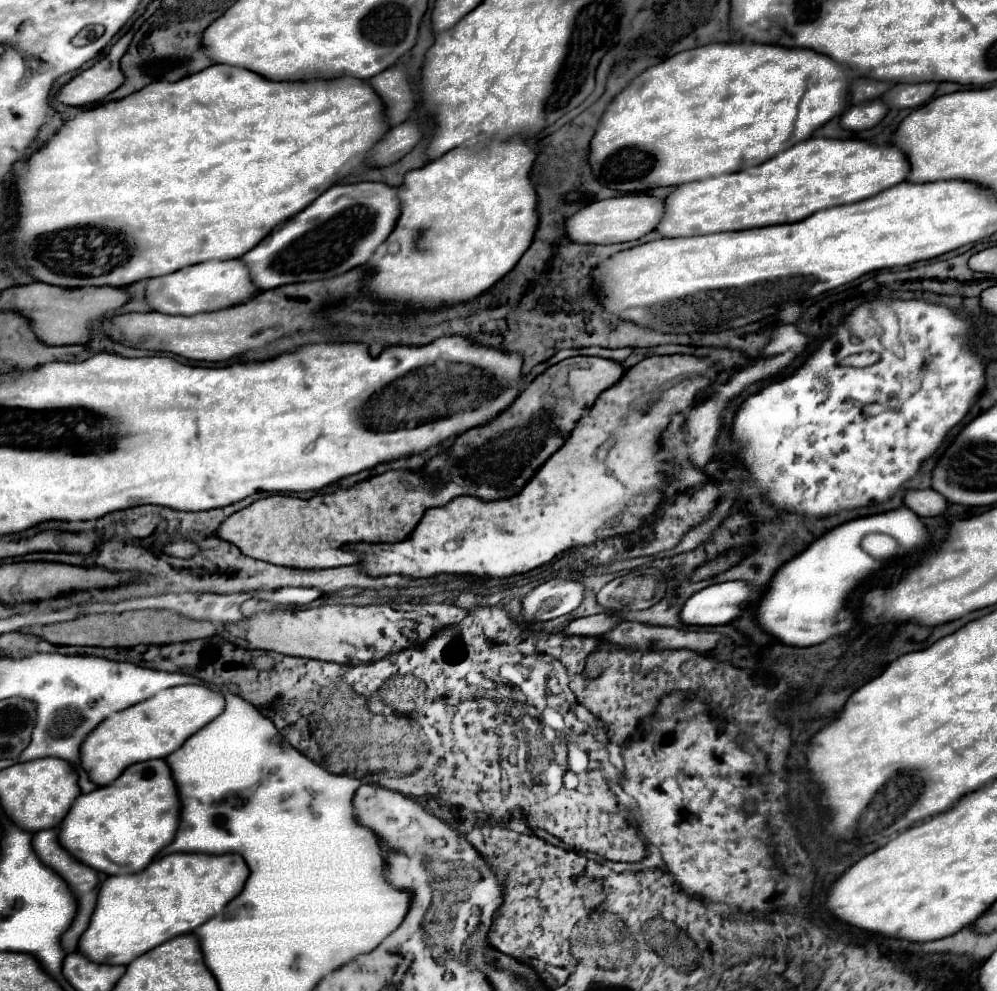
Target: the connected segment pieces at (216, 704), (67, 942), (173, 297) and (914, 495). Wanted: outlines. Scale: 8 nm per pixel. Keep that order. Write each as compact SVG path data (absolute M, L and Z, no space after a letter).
M180 685L160 691L102 721L82 743L82 767L96 785L110 785L126 767L138 761L164 759L174 753L174 749L180 749L186 737L192 737L202 725L214 721L214 717L222 713L222 705L226 705L222 693L204 685Z
M54 827L54 829L46 829L46 831L42 831L42 833L34 833L32 845L34 845L34 851L38 853L40 861L42 861L46 867L54 869L54 871L70 885L72 893L74 893L76 899L78 899L78 915L76 915L74 923L70 925L70 929L62 935L62 945L64 945L66 953L72 953L72 951L78 949L78 939L80 939L80 935L86 931L86 925L88 925L90 915L92 915L94 905L96 905L98 889L102 887L102 881L106 879L106 875L100 873L100 871L96 871L96 869L90 869L88 865L84 865L84 863L80 863L78 859L74 859L66 849L62 849L62 845L60 845L60 841L58 841L58 829L56 829L56 827Z
M228 259L228 261L204 261L198 265L184 267L164 277L156 277L148 281L146 299L148 305L166 315L196 315L196 313L210 313L228 309L252 299L260 289L254 289L250 281L250 271L242 261Z
M934 489L906 491L904 503L906 503L906 507L910 507L920 517L938 517L938 515L944 515L948 511L948 507L950 507L946 497L942 497Z

